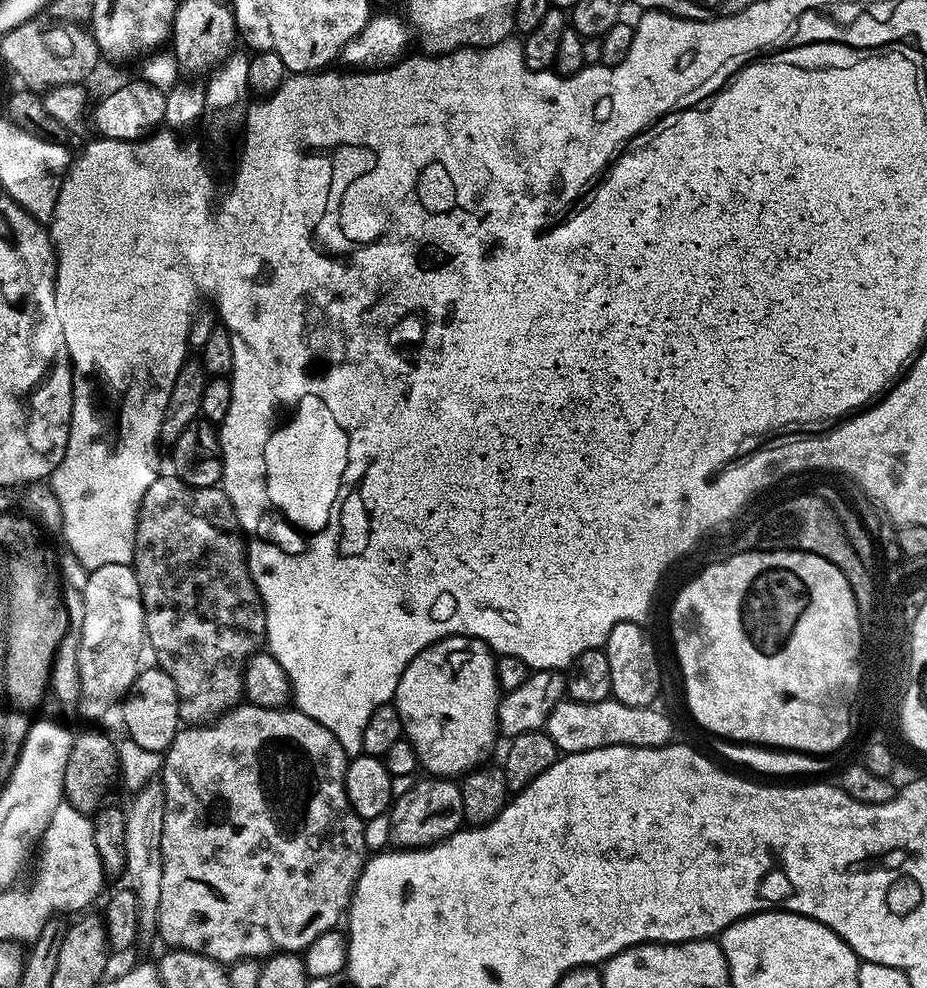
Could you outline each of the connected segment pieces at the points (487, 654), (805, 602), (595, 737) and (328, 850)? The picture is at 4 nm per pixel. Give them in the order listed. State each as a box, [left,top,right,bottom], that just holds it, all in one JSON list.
[[394,636,502,778],[672,550,856,754],[546,698,674,754],[158,702,369,966]]

